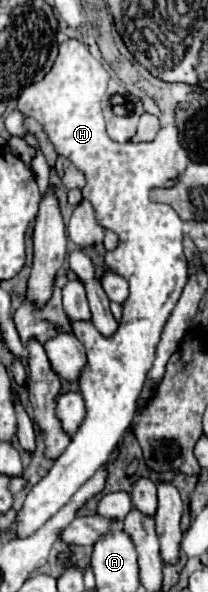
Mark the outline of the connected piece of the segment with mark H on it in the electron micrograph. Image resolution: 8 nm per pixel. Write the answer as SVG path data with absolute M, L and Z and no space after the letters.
M70 38L62 44L58 44L58 56L52 66L52 70L36 84L24 87L18 96L18 110L24 116L32 116L38 120L50 142L54 144L54 150L58 156L66 156L72 160L76 168L80 168L86 174L86 186L82 188L82 196L92 202L98 222L114 230L120 236L118 248L106 254L106 266L108 270L124 276L130 284L130 296L126 304L122 304L122 318L118 324L118 330L112 336L102 336L96 330L94 322L70 320L72 332L83 343L86 349L86 366L80 374L80 392L86 400L86 418L78 432L72 436L70 446L62 452L62 456L54 462L50 472L28 492L28 498L24 502L24 508L18 512L16 518L16 534L18 536L30 536L34 534L46 520L50 520L60 508L64 508L70 502L70 496L86 482L94 472L106 464L112 450L116 448L118 440L128 430L136 408L138 408L138 396L142 394L142 388L146 384L146 376L154 362L154 352L160 340L160 334L164 330L164 324L176 306L180 292L188 280L188 262L182 252L182 220L180 216L168 206L158 204L150 200L150 188L156 186L172 186L174 178L182 174L182 170L188 166L190 158L186 156L186 150L182 148L178 140L178 128L176 124L166 124L156 134L154 142L142 142L142 144L118 144L108 138L104 128L104 116L102 116L102 96L106 92L110 76L104 70L104 66L88 52L84 44Z

